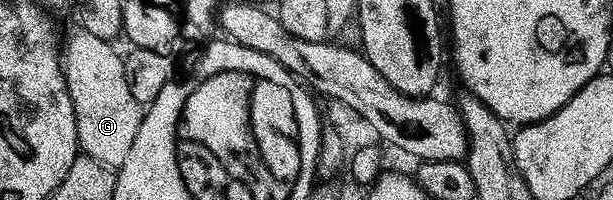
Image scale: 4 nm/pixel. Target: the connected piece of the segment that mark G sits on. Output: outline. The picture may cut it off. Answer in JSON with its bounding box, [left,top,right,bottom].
[64,30,144,170]

